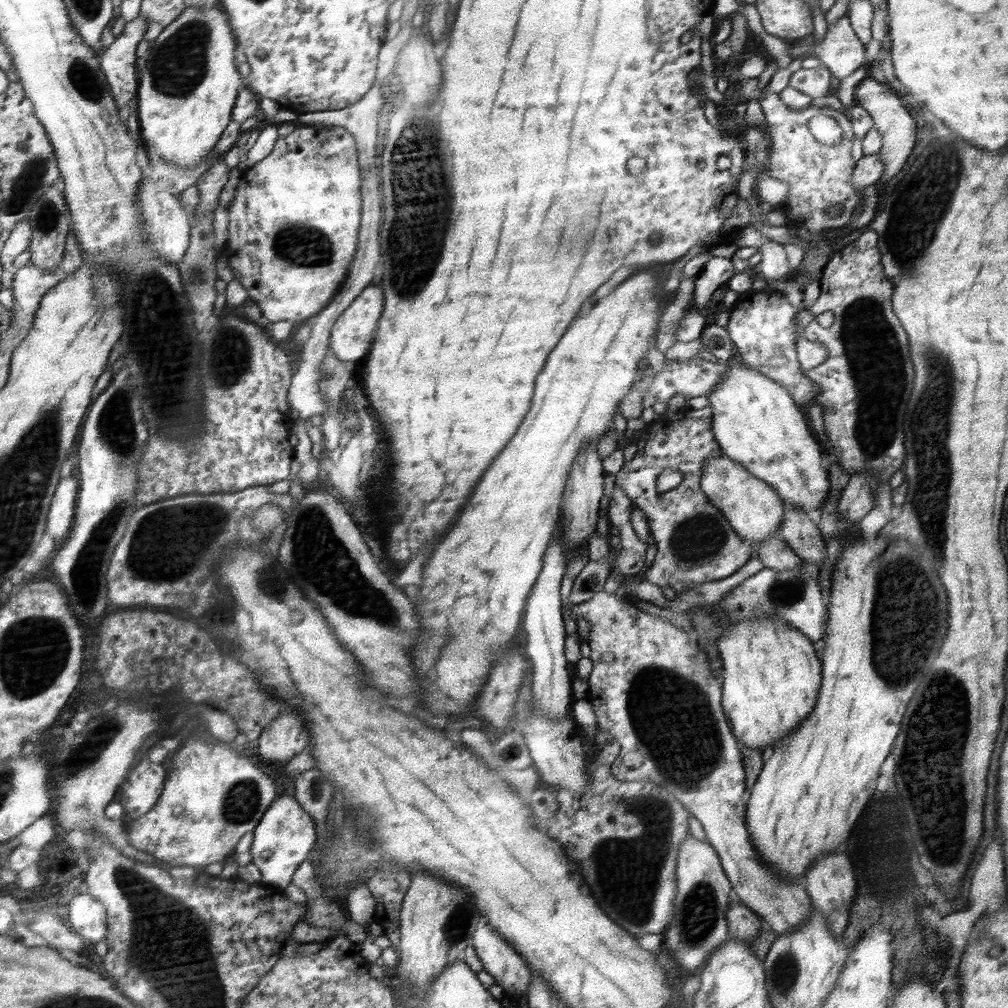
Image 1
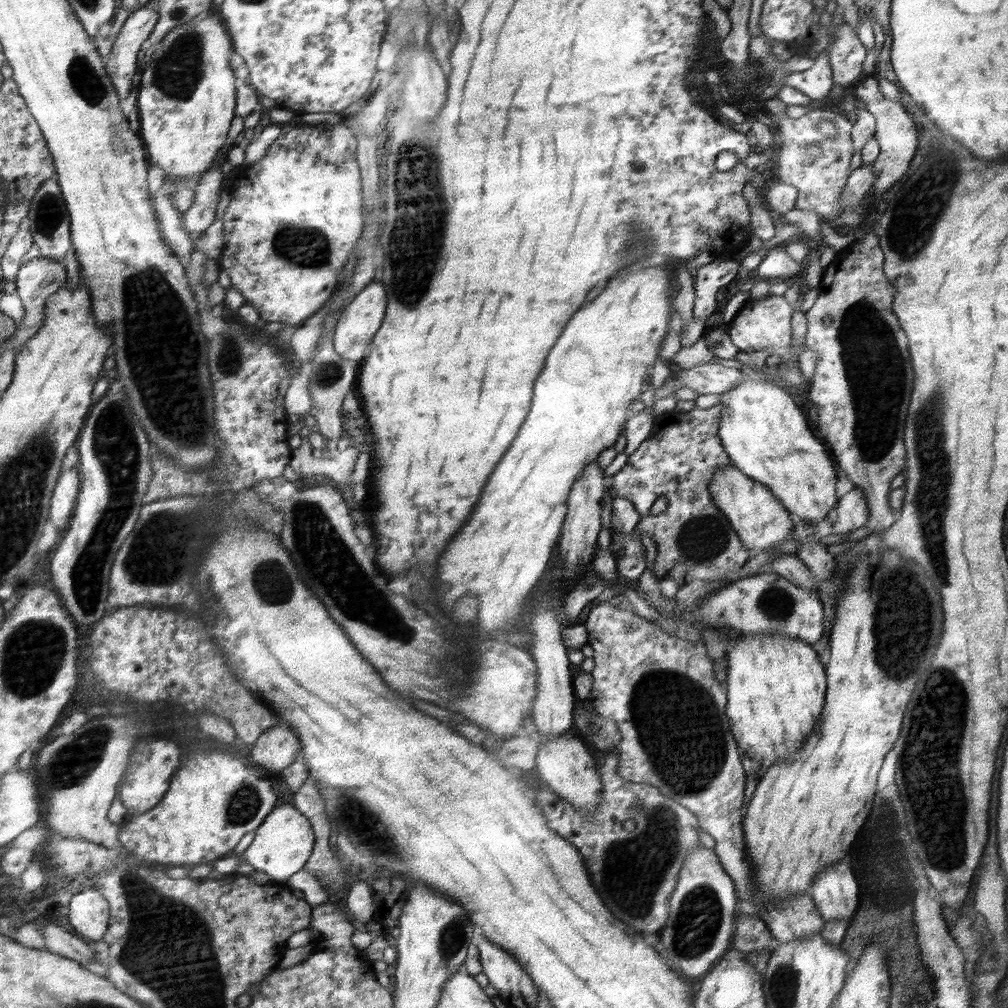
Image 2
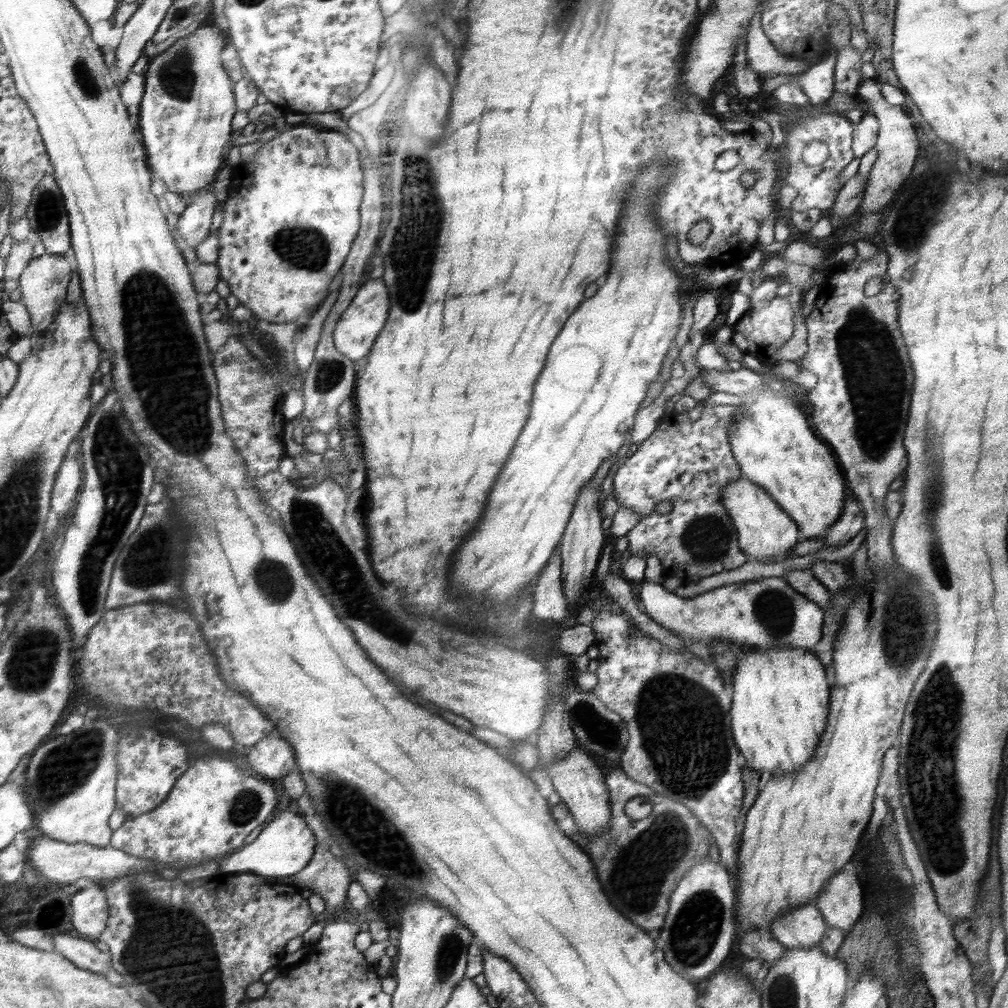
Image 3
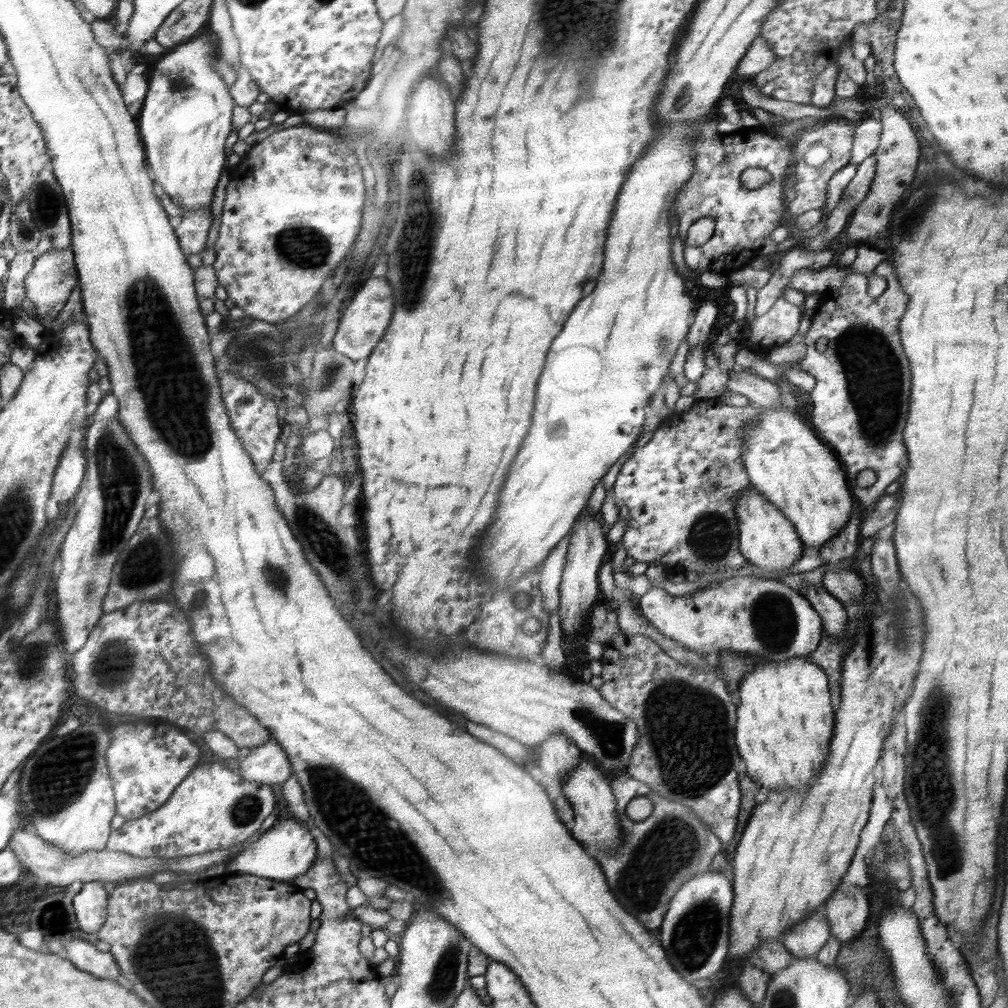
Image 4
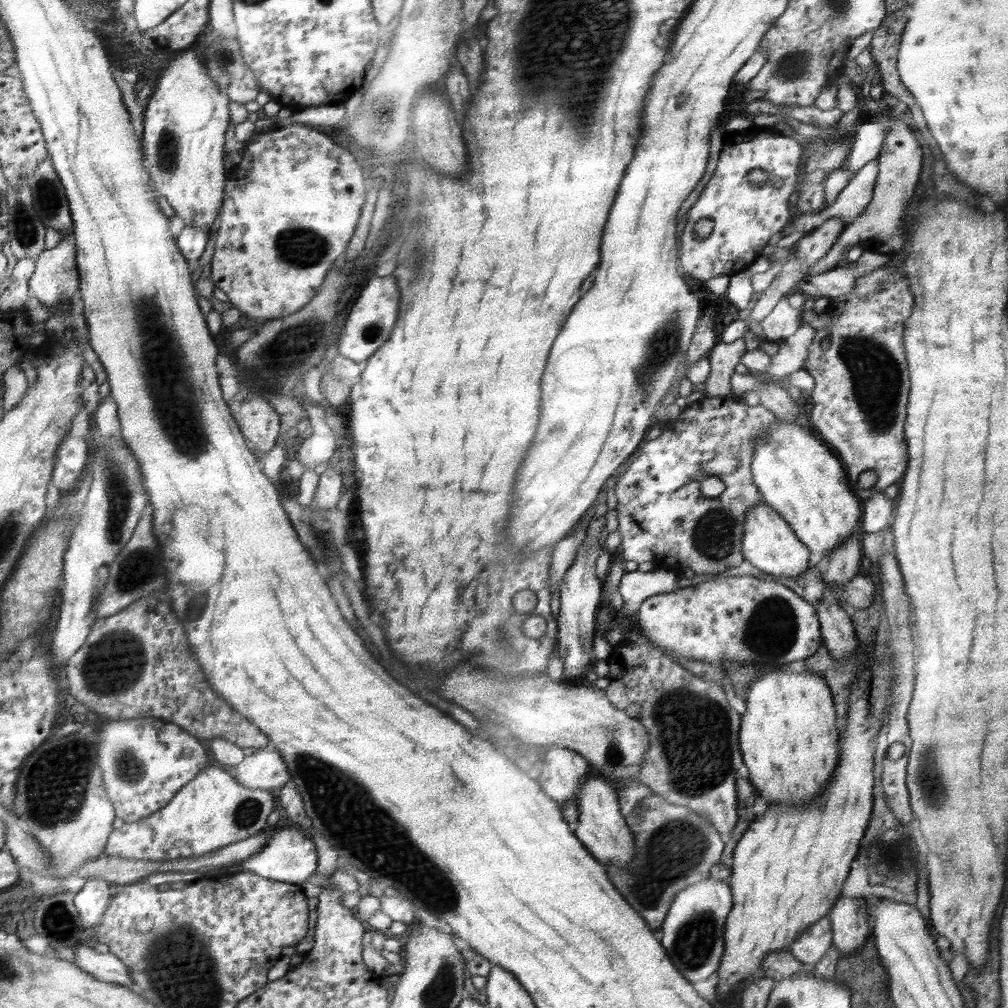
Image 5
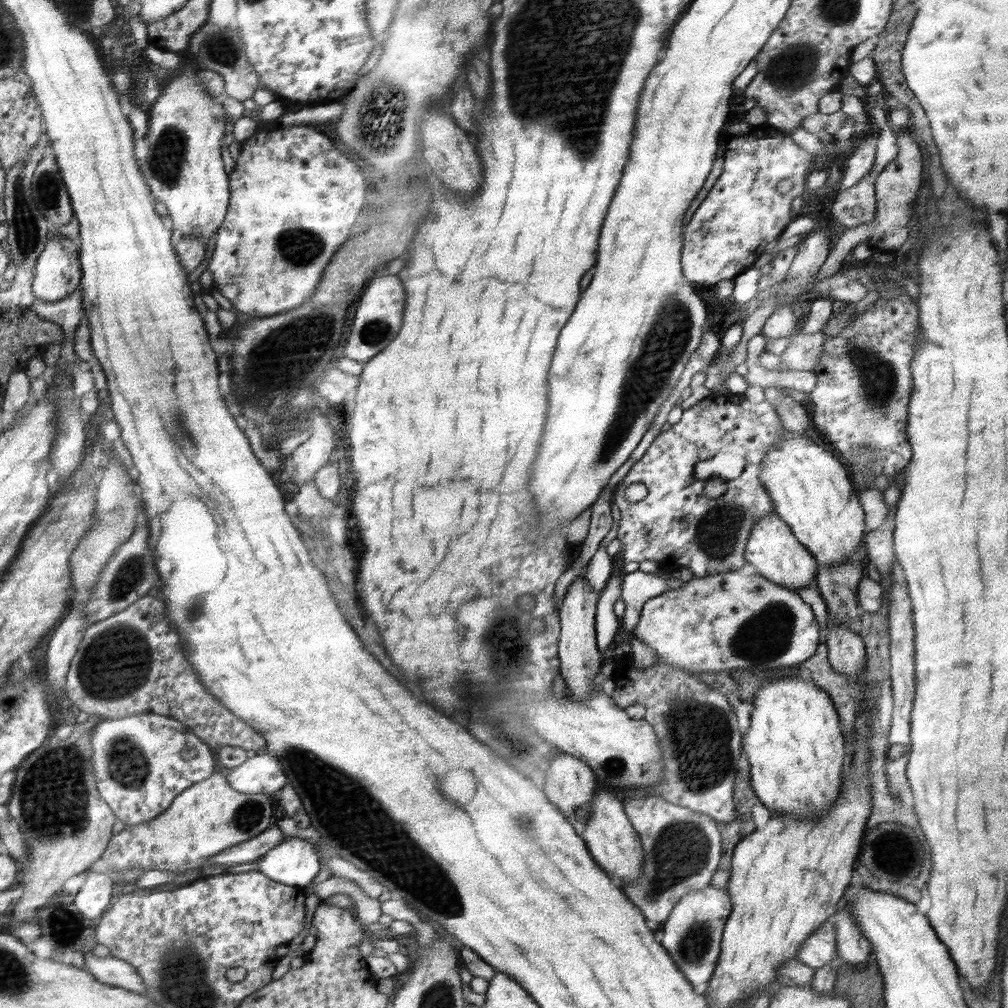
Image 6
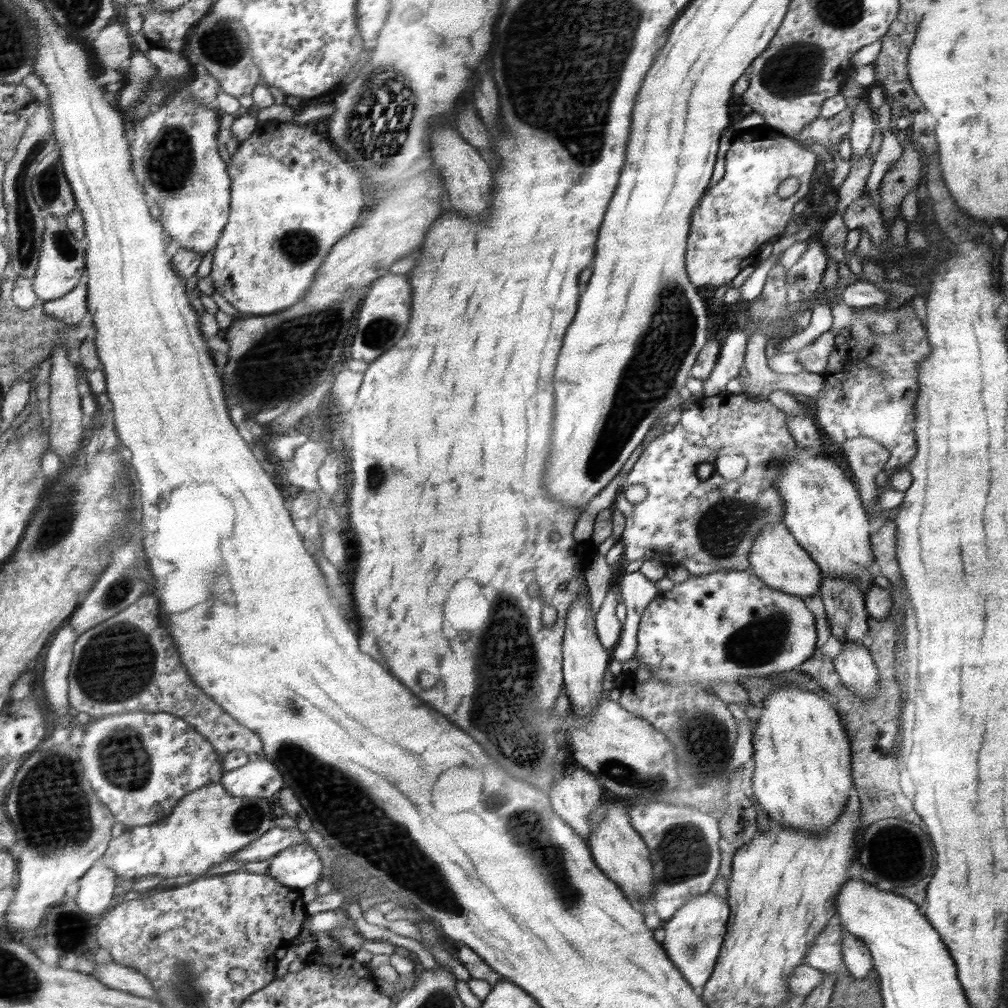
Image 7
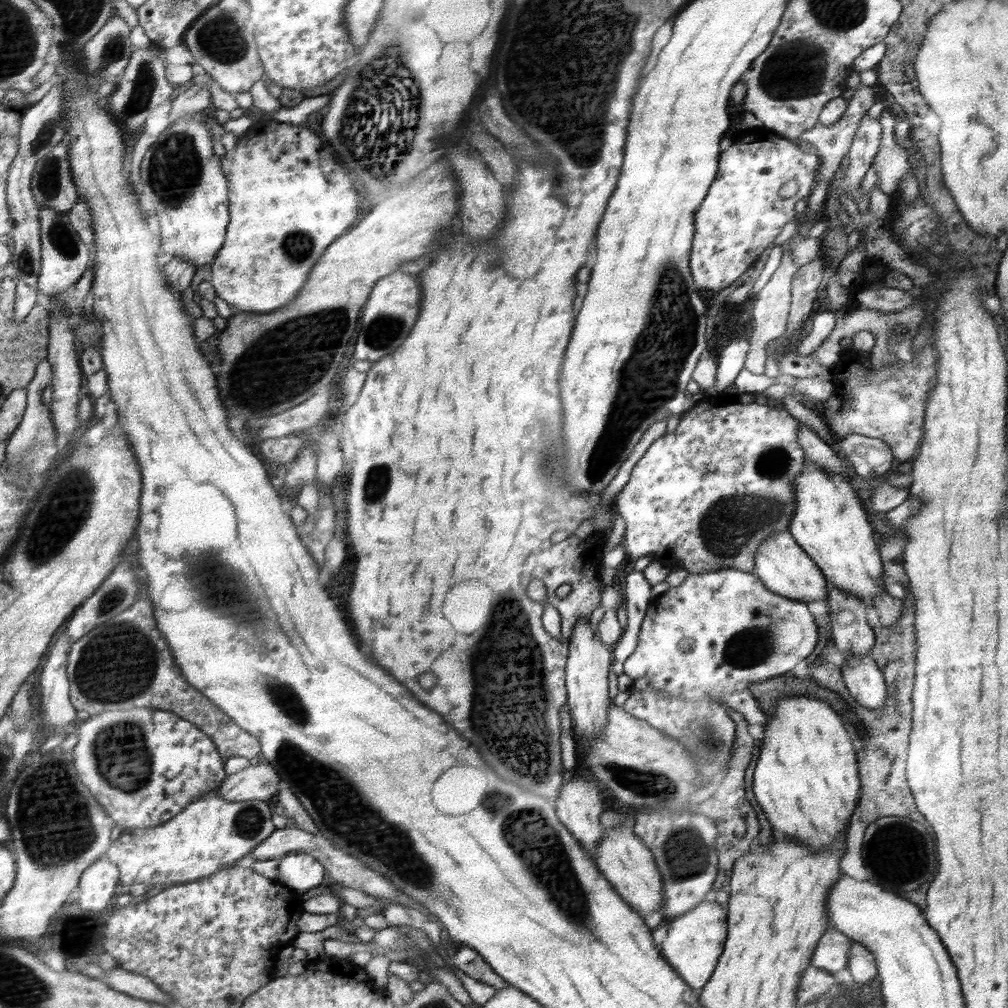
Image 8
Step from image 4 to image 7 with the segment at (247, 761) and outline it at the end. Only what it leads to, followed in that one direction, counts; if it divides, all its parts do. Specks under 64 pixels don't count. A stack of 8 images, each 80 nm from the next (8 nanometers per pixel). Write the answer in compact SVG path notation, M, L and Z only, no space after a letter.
M260 755L256 761L223 773L222 784L236 796L275 798L286 786L284 776L272 760Z

